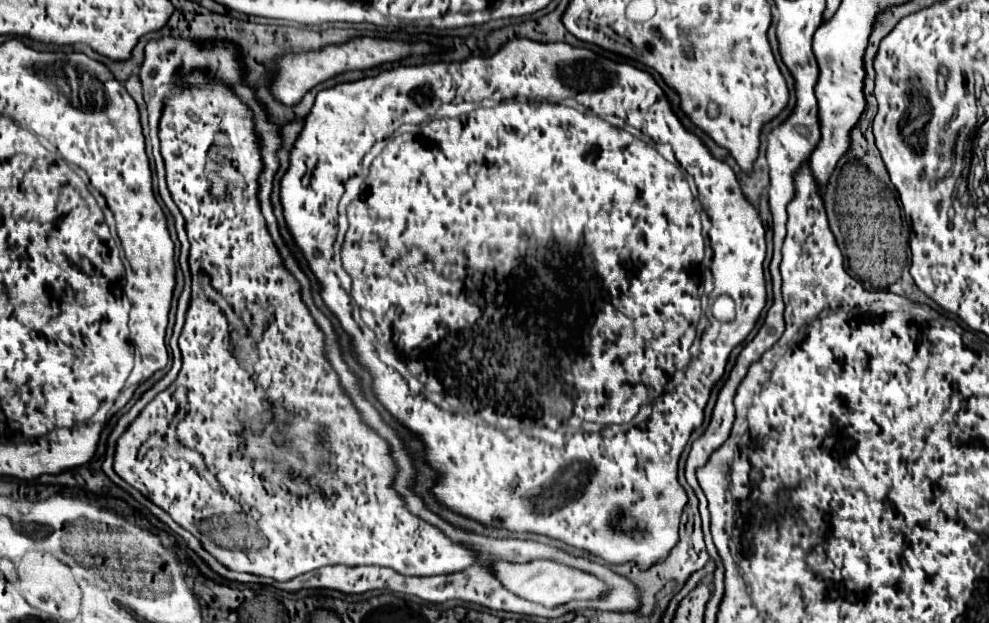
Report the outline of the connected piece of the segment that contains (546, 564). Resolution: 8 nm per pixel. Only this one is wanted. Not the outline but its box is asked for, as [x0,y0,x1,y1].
[495,559,605,607]

